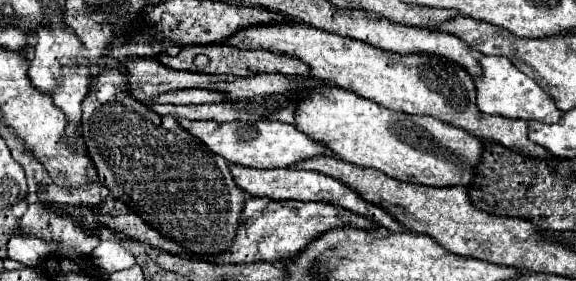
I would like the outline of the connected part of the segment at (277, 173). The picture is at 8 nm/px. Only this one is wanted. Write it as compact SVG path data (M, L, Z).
M231 165L229 167L233 173L235 183L245 189L249 195L255 197L269 197L269 199L295 199L295 201L325 201L331 205L339 205L345 207L353 213L359 213L363 217L369 217L371 221L379 223L381 227L389 229L389 231L403 231L401 225L397 225L397 221L379 205L373 205L365 199L361 199L361 195L357 195L357 191L351 191L351 187L347 187L345 183L339 183L337 179L333 179L331 175L323 175L323 173L315 173L315 171L303 171L303 169L249 169L249 167L241 167L241 165Z

